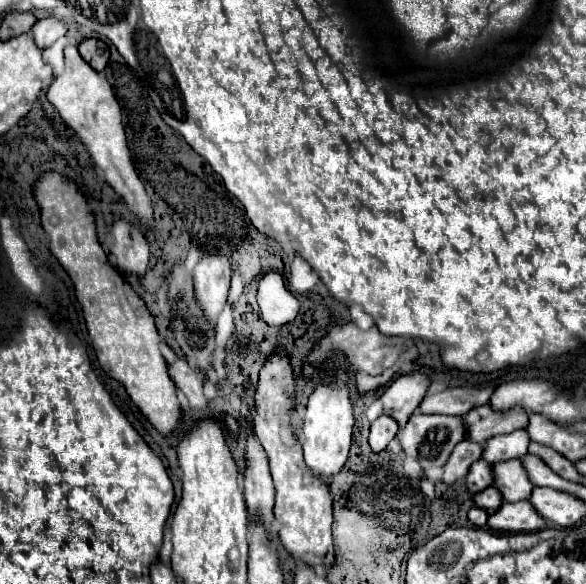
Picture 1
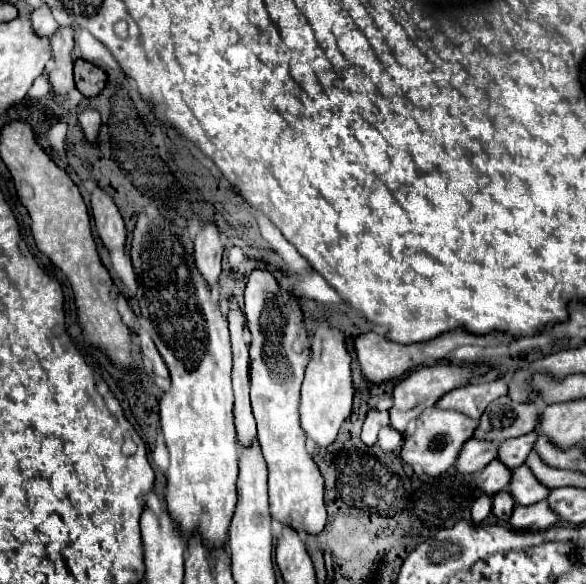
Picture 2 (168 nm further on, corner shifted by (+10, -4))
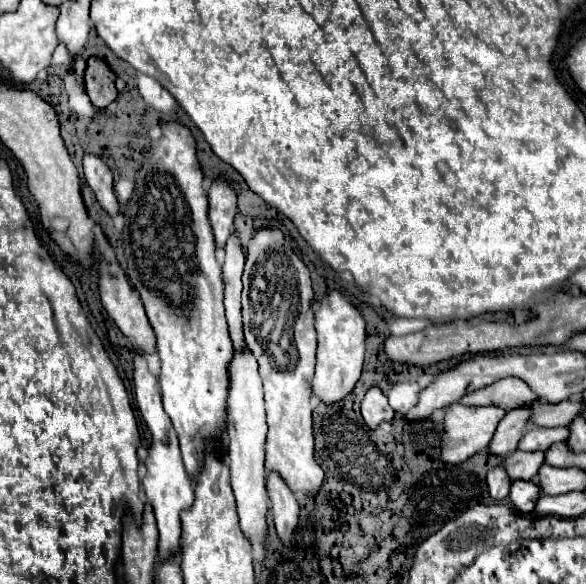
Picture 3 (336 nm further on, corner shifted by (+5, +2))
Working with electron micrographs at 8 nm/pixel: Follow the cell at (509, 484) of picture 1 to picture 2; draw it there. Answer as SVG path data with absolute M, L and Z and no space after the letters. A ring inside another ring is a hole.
M526 464L512 470L512 480L510 480L508 490L514 496L514 500L522 506L536 504L536 502L548 498L548 488L544 484L536 482L536 476L532 474L532 470L528 470Z

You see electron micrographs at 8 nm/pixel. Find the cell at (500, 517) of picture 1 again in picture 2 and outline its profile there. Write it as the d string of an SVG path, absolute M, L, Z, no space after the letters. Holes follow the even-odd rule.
M542 500L532 506L516 504L510 524L516 530L546 530L546 528L554 526L558 520L560 518L556 518L556 514L552 514L552 508L548 506L548 502Z

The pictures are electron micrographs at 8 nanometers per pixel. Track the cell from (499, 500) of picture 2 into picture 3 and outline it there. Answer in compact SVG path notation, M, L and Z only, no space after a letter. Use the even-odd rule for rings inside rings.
M517 480L517 482L511 484L509 500L513 502L513 506L515 506L521 514L529 514L529 512L533 512L537 498L539 498L539 488L535 486L535 482Z

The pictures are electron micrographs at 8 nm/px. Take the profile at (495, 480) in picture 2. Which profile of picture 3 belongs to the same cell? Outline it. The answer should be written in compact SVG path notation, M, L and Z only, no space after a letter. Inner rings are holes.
M515 450L503 458L501 466L507 472L509 480L515 482L515 480L533 480L541 464L543 464L543 452Z

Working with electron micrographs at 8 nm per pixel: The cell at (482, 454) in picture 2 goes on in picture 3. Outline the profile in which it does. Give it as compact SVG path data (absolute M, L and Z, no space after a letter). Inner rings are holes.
M527 408L507 412L505 418L499 422L499 426L487 446L487 452L493 456L507 456L509 452L517 450L517 442L523 436L523 430L527 428L527 418L529 418Z

